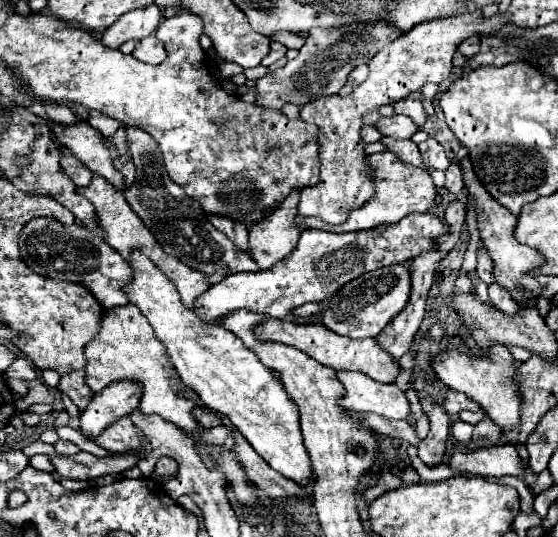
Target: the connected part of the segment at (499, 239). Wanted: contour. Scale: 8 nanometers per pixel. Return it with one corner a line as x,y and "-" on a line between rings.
462,157
460,159
460,167
462,167
462,175
464,175
464,183
468,187
468,193
470,193
470,203
476,211
476,221
478,221
478,231
480,231
480,239
482,243
486,245
488,253
490,253
490,259
494,263
494,277
496,277
496,283
500,283
502,287
506,287
514,299
520,299
520,291
526,289
526,291
532,291
534,295
540,295
540,285
534,277
534,269
542,265
542,255
536,253
532,247
526,247
522,243
516,241
514,237
514,225
516,225
516,217
506,211
506,207
502,207
498,201
494,201
490,197
490,193
482,187
482,183
478,181
478,177
474,175
472,171
472,165
470,165
470,159
468,157

